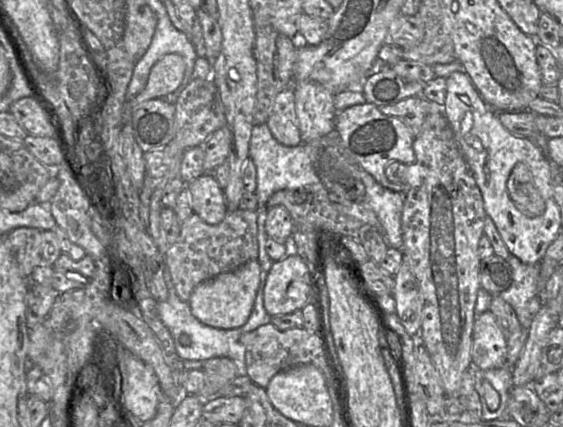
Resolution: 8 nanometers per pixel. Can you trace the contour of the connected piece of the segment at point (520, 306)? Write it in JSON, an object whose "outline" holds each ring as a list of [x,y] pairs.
{"outline":[[[511,254],[510,262],[513,266],[513,281],[497,293],[497,296],[512,306],[522,325],[528,329],[533,317],[541,308],[538,298],[539,292],[543,289],[540,264],[521,263],[517,257]]]}

